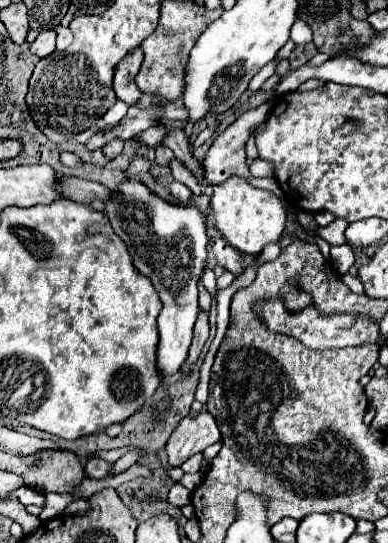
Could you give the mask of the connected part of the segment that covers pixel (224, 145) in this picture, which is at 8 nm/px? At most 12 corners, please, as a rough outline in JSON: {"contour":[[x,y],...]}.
{"contour":[[269,102],[243,112],[215,138],[203,160],[209,184],[231,174],[277,192],[279,182],[249,174],[245,144],[269,118]]}

